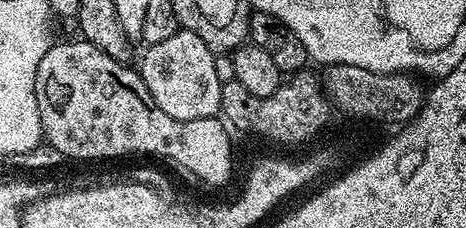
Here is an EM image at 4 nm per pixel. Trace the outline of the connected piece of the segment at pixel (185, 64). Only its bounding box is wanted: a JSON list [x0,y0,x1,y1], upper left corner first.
[139,30,221,120]

